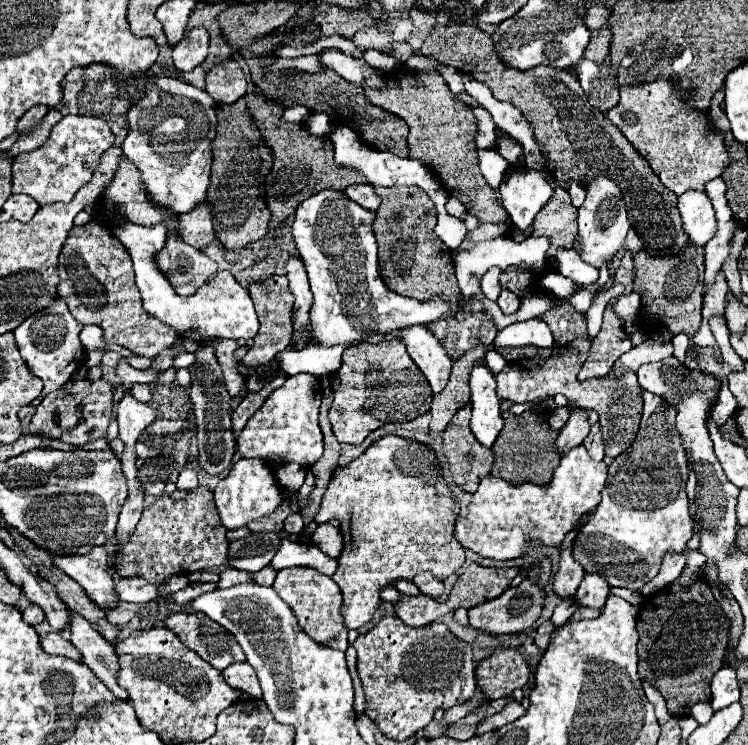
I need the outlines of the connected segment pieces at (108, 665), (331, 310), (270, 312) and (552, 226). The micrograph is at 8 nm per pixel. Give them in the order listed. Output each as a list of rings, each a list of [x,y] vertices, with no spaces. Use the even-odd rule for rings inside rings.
[[[71,614],[71,642],[81,652],[83,664],[87,664],[119,700],[129,700],[129,694],[117,684],[119,660],[115,648],[79,614]]]
[[[321,190],[299,204],[291,226],[293,240],[309,274],[315,296],[311,308],[313,342],[323,346],[345,344],[367,334],[389,334],[407,324],[429,324],[441,316],[455,316],[465,308],[465,296],[457,298],[455,308],[449,300],[415,300],[389,290],[377,270],[377,242],[373,234],[375,218],[345,218],[343,192]]]
[[[271,276],[265,282],[249,284],[249,294],[255,302],[261,328],[259,328],[257,336],[253,338],[253,346],[243,356],[241,364],[247,366],[247,368],[255,368],[255,366],[261,366],[261,364],[269,364],[275,358],[275,354],[279,354],[279,352],[283,352],[291,346],[291,334],[293,334],[291,312],[293,312],[294,298],[290,293],[285,276]]]
[[[557,188],[551,200],[543,206],[543,212],[535,216],[531,236],[545,236],[551,240],[551,246],[545,256],[543,276],[555,272],[555,254],[559,248],[571,248],[571,242],[577,234],[577,208],[569,200],[565,188]]]

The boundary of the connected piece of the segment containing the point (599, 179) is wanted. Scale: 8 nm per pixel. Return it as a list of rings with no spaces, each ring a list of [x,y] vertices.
[[[595,176],[587,186],[587,198],[583,206],[579,208],[579,236],[583,242],[581,258],[587,264],[601,268],[601,264],[609,262],[617,254],[617,250],[623,246],[629,226],[631,224],[627,218],[627,208],[625,208],[621,188],[607,176]]]

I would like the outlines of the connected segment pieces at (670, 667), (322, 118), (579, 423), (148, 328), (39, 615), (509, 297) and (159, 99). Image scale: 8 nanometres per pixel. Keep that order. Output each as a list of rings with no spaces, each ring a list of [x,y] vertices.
[[[695,578],[689,586],[681,586],[675,580],[663,590],[645,596],[639,606],[637,632],[639,676],[659,688],[675,716],[685,718],[693,704],[711,700],[711,676],[723,666],[729,620],[703,578]]]
[[[313,112],[309,116],[309,130],[315,136],[327,136],[331,132],[331,122],[325,112]]]
[[[573,410],[571,416],[569,416],[569,420],[567,420],[567,424],[563,426],[563,430],[561,430],[559,438],[557,438],[557,448],[559,448],[561,456],[563,456],[565,452],[569,452],[571,448],[579,446],[579,444],[585,440],[587,434],[589,434],[587,412],[585,412],[585,410],[581,410],[581,412]]]
[[[93,218],[83,226],[71,228],[59,254],[59,278],[57,292],[81,324],[89,324],[91,318],[123,318],[123,332],[103,332],[107,344],[117,344],[133,354],[153,358],[177,340],[171,326],[143,312],[129,252],[101,220]]]
[[[31,604],[25,612],[23,612],[23,620],[27,622],[27,624],[39,624],[39,622],[43,622],[45,620],[45,612],[37,606],[37,604]]]
[[[501,290],[497,304],[499,304],[499,308],[501,308],[503,314],[513,314],[513,312],[519,310],[519,304],[521,304],[521,302],[519,302],[519,296],[515,296],[513,292]]]
[[[161,76],[159,78],[159,92],[147,92],[143,94],[141,100],[135,100],[135,106],[129,110],[129,140],[123,142],[123,154],[137,166],[137,170],[141,172],[141,182],[145,186],[145,192],[149,196],[149,200],[157,206],[157,208],[167,208],[173,214],[187,214],[191,212],[195,206],[199,206],[201,202],[205,202],[207,198],[207,188],[209,188],[209,172],[211,172],[211,160],[213,160],[213,146],[211,142],[215,140],[215,126],[217,126],[217,116],[215,116],[215,100],[201,88],[195,88],[191,84],[185,84],[183,80],[177,78],[167,78]]]

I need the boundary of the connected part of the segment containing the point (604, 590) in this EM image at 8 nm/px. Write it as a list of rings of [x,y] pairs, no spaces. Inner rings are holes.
[[[587,574],[583,584],[579,586],[575,600],[581,606],[589,606],[589,608],[603,608],[607,598],[609,598],[609,584],[605,578],[601,578],[599,574]]]

